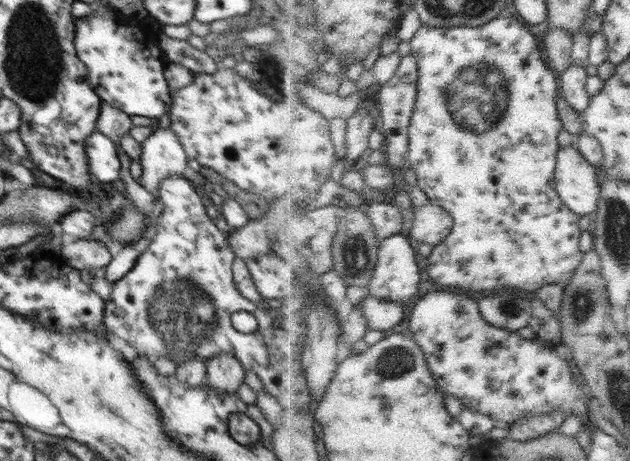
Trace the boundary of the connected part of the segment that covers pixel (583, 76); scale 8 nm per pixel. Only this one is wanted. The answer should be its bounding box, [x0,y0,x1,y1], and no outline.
[561,64,592,113]

